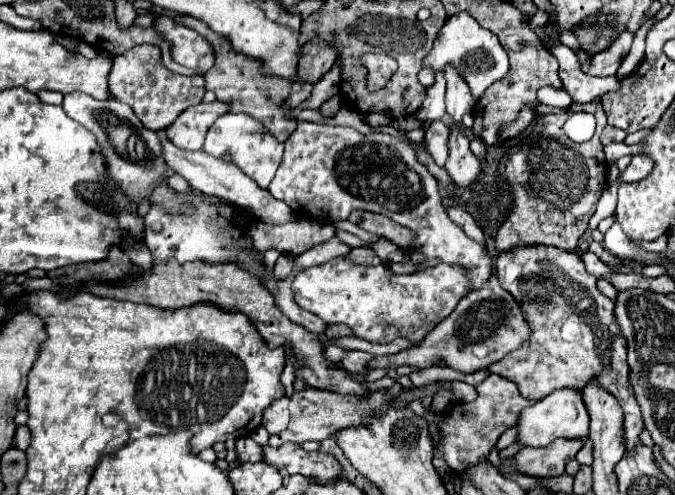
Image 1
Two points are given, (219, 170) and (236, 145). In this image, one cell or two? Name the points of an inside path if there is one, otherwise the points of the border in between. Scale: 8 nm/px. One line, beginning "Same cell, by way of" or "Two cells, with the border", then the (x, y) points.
Two cells, with the border (202, 150), (206, 150), (206, 152), (209, 155), (212, 155), (213, 157), (222, 158)

